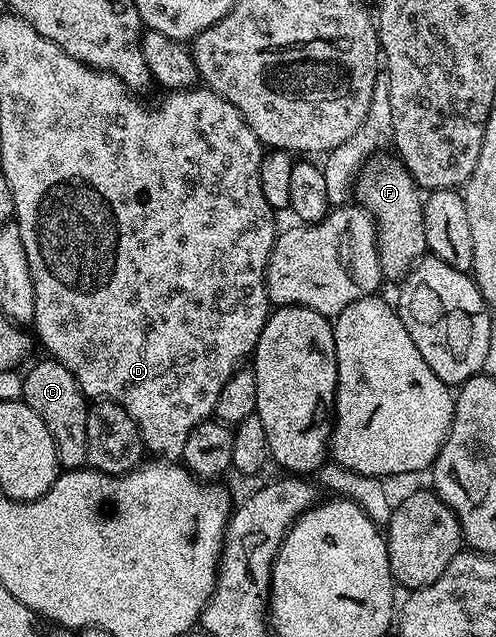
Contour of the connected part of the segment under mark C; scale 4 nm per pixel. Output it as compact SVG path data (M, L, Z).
M45 357L42 363L37 363L29 372L24 372L21 399L28 407L35 409L47 425L47 433L55 441L58 464L64 470L75 471L86 466L87 457L87 413L90 404L84 393L79 389L75 377L62 363L52 357Z

